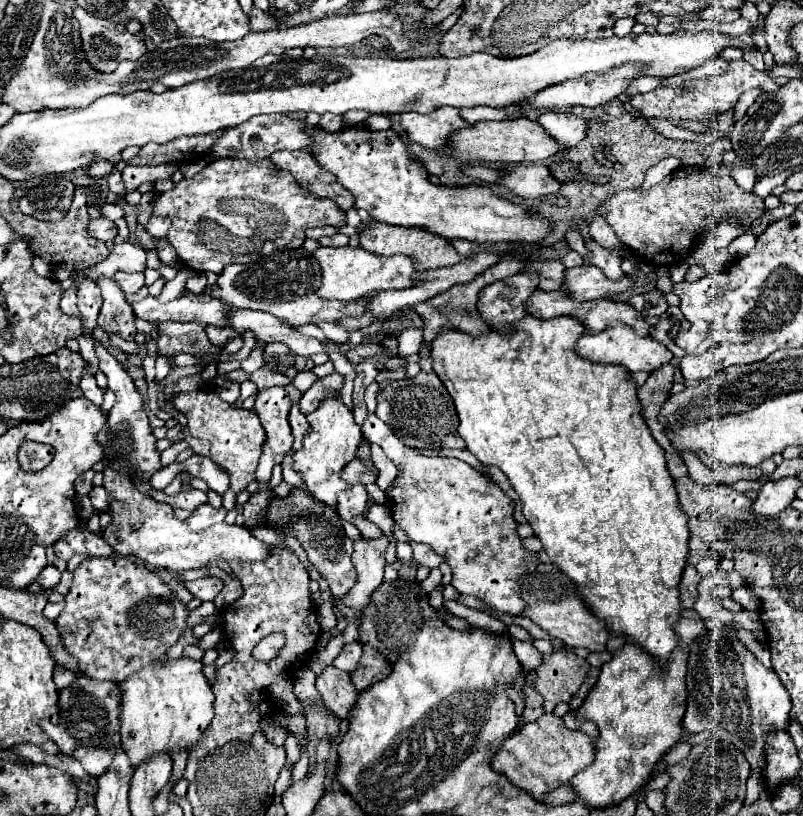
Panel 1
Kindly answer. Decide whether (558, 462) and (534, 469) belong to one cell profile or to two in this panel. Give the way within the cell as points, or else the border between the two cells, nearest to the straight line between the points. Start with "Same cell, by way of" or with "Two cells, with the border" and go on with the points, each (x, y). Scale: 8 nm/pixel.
Same cell, by way of (534, 467)

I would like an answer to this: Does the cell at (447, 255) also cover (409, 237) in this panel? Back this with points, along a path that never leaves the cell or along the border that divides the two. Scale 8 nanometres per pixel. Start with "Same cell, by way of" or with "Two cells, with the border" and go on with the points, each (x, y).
Same cell, by way of (431, 250)

